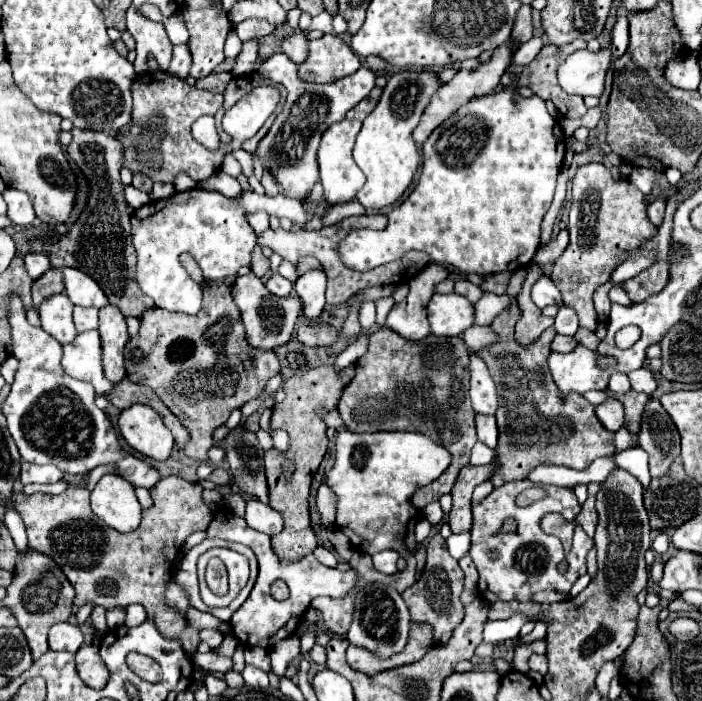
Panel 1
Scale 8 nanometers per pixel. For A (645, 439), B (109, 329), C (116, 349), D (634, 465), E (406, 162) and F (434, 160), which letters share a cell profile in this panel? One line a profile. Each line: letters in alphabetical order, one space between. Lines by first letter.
A
B C
D
E
F

